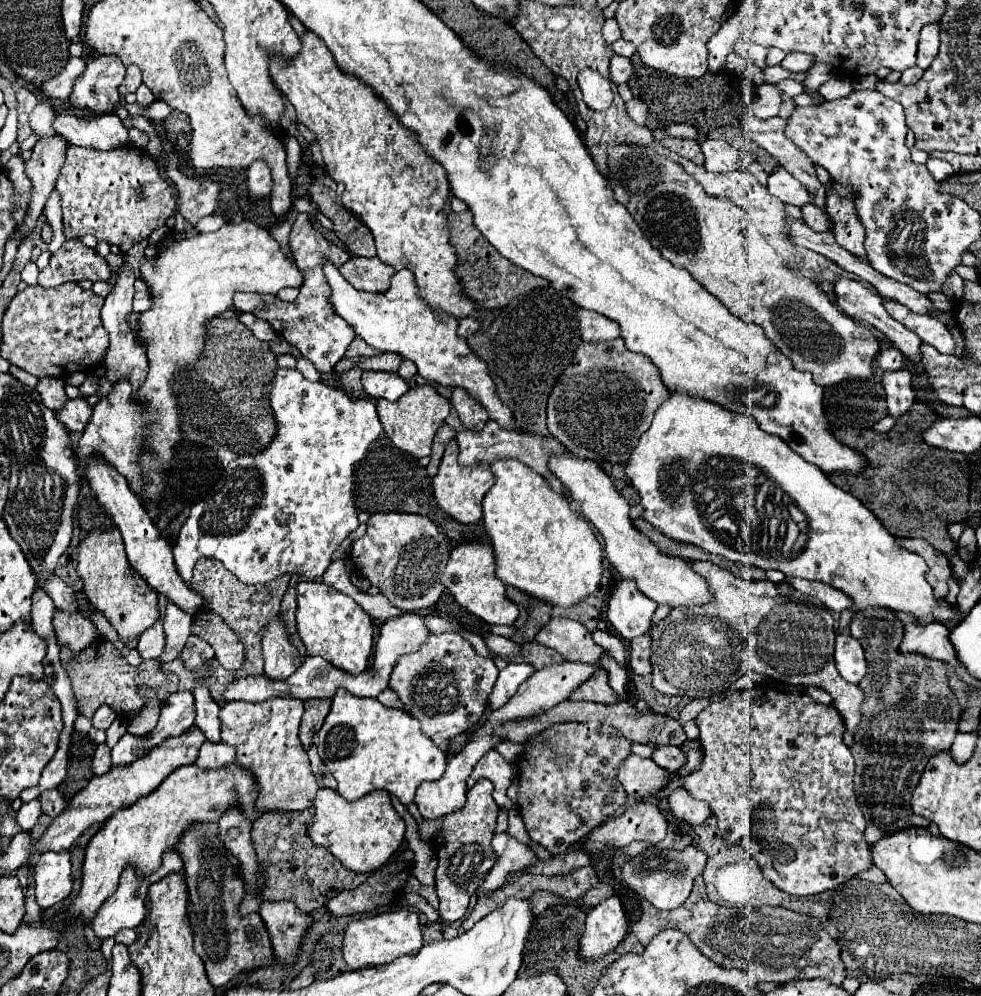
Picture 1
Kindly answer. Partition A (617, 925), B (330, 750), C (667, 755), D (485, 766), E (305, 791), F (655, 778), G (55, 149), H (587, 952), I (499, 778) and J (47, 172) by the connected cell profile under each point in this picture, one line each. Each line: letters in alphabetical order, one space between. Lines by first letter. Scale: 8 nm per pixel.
A H
B
C
D I
E
F
G J

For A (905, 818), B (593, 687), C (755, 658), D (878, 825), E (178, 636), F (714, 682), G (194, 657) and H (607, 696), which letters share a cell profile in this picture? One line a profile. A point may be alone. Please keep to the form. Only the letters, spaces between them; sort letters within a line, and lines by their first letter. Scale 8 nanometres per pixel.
A D
B H
C F
E
G

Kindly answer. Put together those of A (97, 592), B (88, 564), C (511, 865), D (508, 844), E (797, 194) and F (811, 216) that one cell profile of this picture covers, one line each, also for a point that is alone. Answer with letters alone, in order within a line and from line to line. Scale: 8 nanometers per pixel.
A B
C D
E
F

